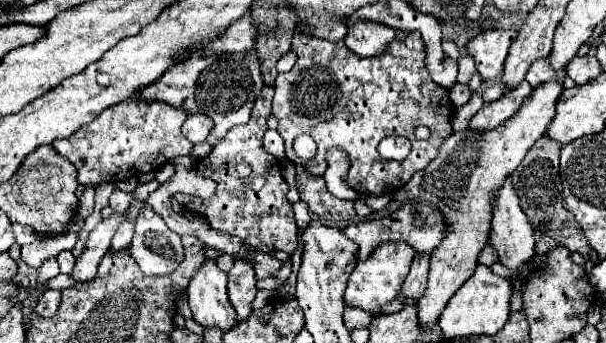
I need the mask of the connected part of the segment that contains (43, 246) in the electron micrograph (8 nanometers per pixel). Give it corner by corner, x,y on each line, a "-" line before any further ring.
68,232
62,238
60,236
58,238
48,238
48,240
38,238
32,244
22,246
22,260
28,266
40,268
44,264
44,260
48,260
52,256
58,256
62,250
72,250
76,240
78,240
78,234
74,234
74,232

